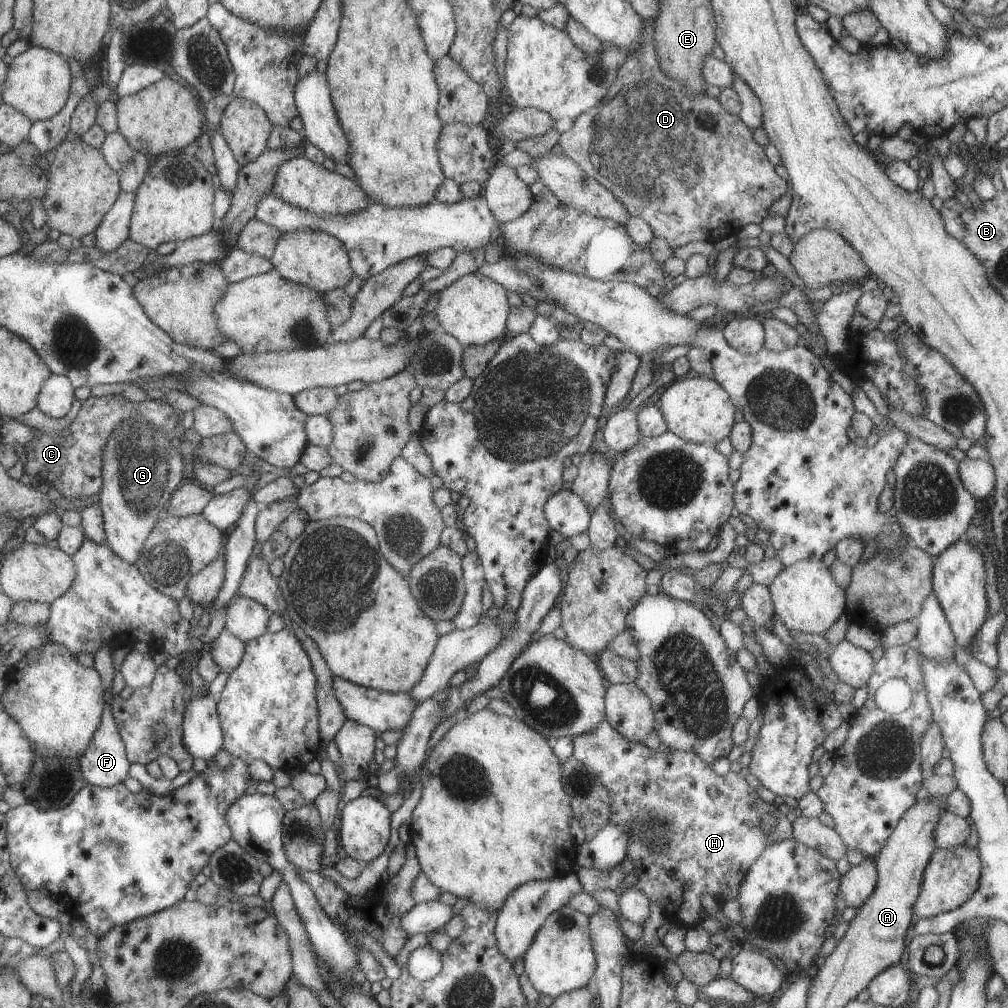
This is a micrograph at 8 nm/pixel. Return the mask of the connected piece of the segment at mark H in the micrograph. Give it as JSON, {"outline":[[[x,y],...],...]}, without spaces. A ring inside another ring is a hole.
{"outline":[[[604,718],[600,722],[600,726],[592,732],[584,732],[578,736],[572,736],[573,742],[573,757],[576,760],[580,760],[582,763],[586,764],[594,774],[596,778],[600,780],[608,792],[610,792],[610,798],[612,798],[612,814],[610,814],[610,821],[616,824],[622,824],[628,834],[630,834],[630,842],[628,842],[628,856],[632,858],[634,862],[633,871],[638,876],[638,882],[635,886],[638,890],[646,893],[649,900],[655,901],[658,900],[662,906],[664,906],[664,915],[666,916],[667,922],[675,923],[676,925],[681,925],[682,927],[686,926],[690,928],[695,925],[700,925],[703,922],[703,919],[700,919],[700,910],[702,910],[702,896],[705,894],[711,894],[720,902],[726,900],[734,900],[738,898],[740,884],[744,880],[748,869],[758,860],[761,852],[764,852],[764,848],[768,844],[779,843],[785,840],[790,840],[793,837],[793,824],[790,823],[786,814],[783,814],[780,809],[774,803],[765,802],[758,794],[756,789],[752,789],[750,784],[746,781],[746,777],[742,775],[740,771],[739,774],[736,772],[729,771],[728,774],[724,776],[718,775],[700,756],[696,756],[694,752],[686,752],[683,750],[672,750],[661,748],[659,750],[651,750],[642,742],[630,742],[626,740],[624,736],[620,736],[607,718]],[[710,788],[716,788],[718,790],[718,796],[710,796]],[[764,814],[772,814],[776,818],[776,827],[772,834],[766,834],[764,828],[762,828],[762,816]]]}

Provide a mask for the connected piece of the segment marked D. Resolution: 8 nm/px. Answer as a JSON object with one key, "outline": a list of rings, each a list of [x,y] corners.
{"outline":[[[644,20],[644,34],[642,34],[644,44],[620,66],[617,72],[618,76],[614,80],[614,84],[611,84],[610,88],[608,88],[608,94],[604,96],[604,100],[601,100],[596,106],[589,108],[586,112],[580,114],[578,118],[575,118],[574,126],[570,130],[561,133],[562,136],[557,145],[562,148],[563,154],[576,162],[588,176],[592,176],[593,179],[598,180],[600,184],[612,191],[613,195],[620,199],[620,202],[628,209],[632,217],[644,219],[652,227],[654,236],[666,239],[673,249],[684,246],[689,242],[696,242],[696,240],[706,240],[719,245],[734,239],[744,226],[752,223],[760,224],[769,215],[770,206],[778,198],[786,195],[788,184],[786,180],[776,173],[775,166],[764,153],[765,147],[754,140],[754,137],[752,137],[753,131],[742,122],[739,115],[728,113],[720,105],[719,98],[711,97],[702,92],[692,94],[692,92],[688,92],[688,88],[680,80],[674,80],[672,76],[664,74],[657,58],[654,31],[655,21]]]}

